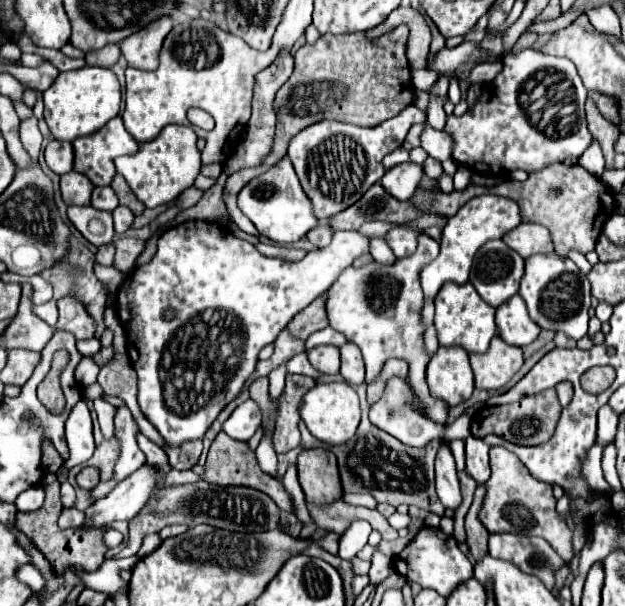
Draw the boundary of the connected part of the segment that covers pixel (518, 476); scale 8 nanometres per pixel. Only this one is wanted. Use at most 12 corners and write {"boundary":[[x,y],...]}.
{"boundary":[[503,446],[479,514],[489,532],[541,536],[565,562],[573,532],[551,486]]}

